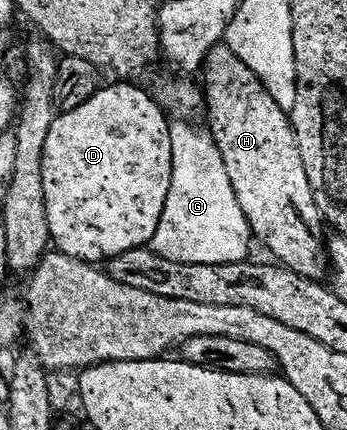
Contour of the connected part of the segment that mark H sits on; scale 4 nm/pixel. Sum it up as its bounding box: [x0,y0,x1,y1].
[202,42,330,281]

